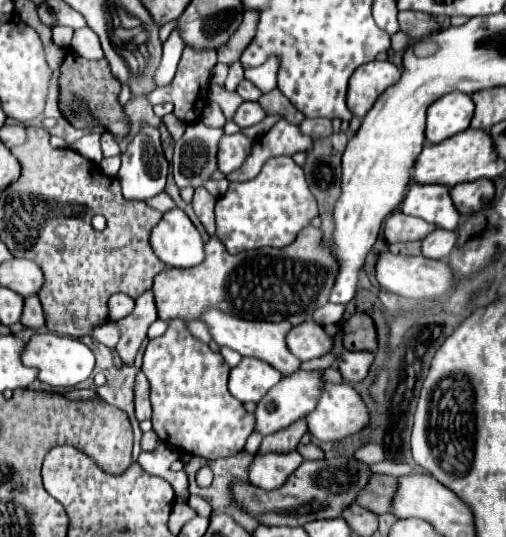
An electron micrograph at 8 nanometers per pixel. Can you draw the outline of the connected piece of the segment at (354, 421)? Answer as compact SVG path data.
M328 382L318 400L318 406L306 416L306 420L308 420L308 430L314 438L318 438L320 442L338 442L352 434L362 432L370 422L370 412L360 394L350 384Z

